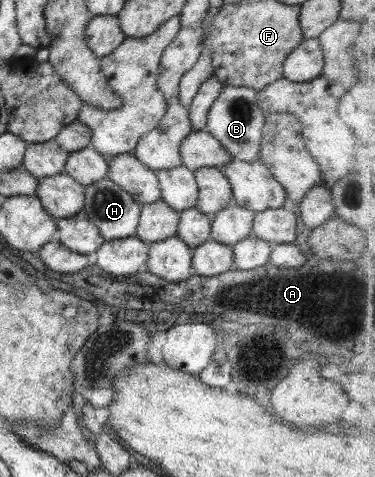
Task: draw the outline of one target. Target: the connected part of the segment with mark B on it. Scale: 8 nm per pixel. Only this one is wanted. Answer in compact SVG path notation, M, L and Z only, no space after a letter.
M224 86L209 107L203 130L215 137L231 159L255 162L260 158L265 113L256 104L256 93L243 86Z

